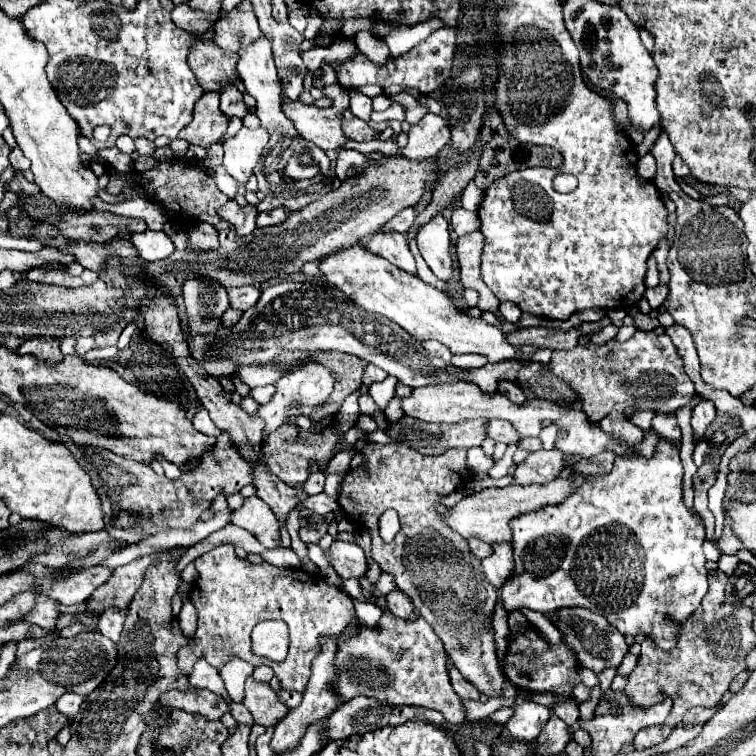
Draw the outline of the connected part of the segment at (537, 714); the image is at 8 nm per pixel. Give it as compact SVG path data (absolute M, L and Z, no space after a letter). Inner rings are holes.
M527 701L523 705L515 705L515 715L509 719L509 723L505 723L507 731L523 743L533 743L541 729L545 727L545 723L549 721L551 713L545 705L537 705L535 701Z

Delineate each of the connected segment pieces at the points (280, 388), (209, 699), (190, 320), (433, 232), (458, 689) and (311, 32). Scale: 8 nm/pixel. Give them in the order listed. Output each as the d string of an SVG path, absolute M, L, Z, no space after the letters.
M307 363L299 369L289 371L277 381L273 399L259 407L257 415L265 419L265 433L275 431L287 419L287 409L293 405L319 405L333 391L333 375L319 363Z
M193 689L193 691L167 691L159 697L159 703L165 707L181 707L185 711L193 711L205 715L207 719L221 719L229 711L223 697L207 691L207 689Z
M187 279L181 295L189 335L215 333L221 327L221 317L229 309L229 295L223 285L209 279Z
M443 215L431 219L421 231L417 233L417 247L427 261L429 269L443 281L449 281L453 275L453 259L449 253L451 239L449 239L449 223Z
M449 665L449 677L451 677L451 685L453 685L455 693L457 693L461 699L473 699L473 701L479 699L479 691L477 691L469 681L463 679L463 675L457 671L457 667Z
M309 15L307 18L307 27L303 33L303 37L305 40L314 39L320 30L323 18L319 17L318 15Z

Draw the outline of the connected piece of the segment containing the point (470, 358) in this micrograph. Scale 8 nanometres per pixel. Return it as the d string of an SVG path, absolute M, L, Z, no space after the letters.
M477 354L454 355L451 363L455 367L472 369L483 367L487 363L487 359L481 359L481 355Z

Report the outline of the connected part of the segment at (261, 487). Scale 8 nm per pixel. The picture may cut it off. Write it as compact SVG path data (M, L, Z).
M265 465L255 467L255 475L257 479L253 485L257 487L257 497L271 507L279 525L285 525L289 511L295 509L299 503L303 503L309 495L303 489L295 489L279 481Z

